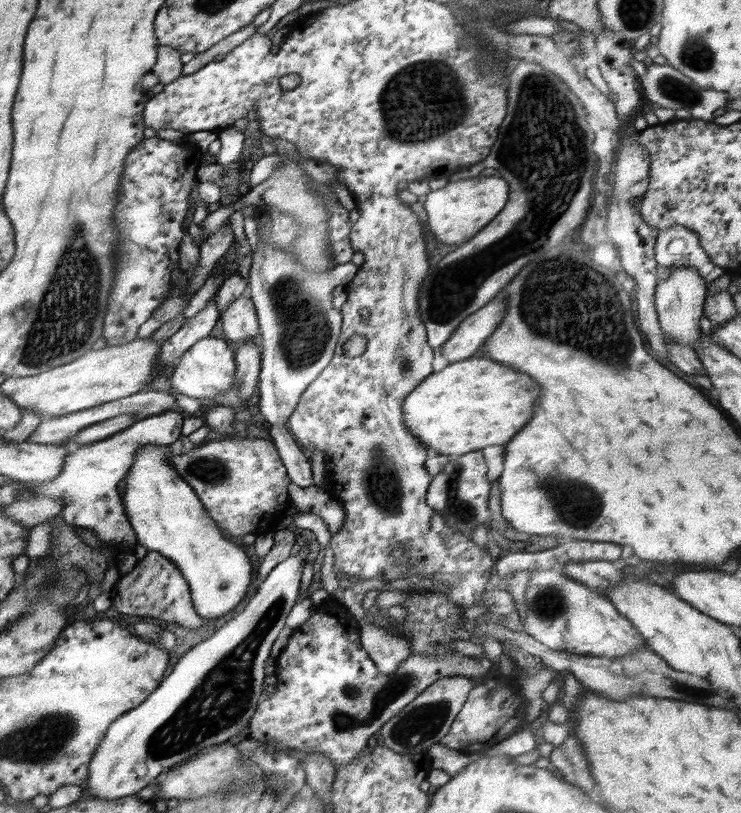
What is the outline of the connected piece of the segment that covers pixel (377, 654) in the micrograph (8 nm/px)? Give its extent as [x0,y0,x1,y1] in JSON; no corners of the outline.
[360,619,410,676]

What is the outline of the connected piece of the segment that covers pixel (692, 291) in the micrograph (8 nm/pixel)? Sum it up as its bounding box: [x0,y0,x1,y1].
[655,265,708,347]

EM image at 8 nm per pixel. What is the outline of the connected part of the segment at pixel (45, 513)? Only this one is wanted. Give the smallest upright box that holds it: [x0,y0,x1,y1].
[2,497,62,528]

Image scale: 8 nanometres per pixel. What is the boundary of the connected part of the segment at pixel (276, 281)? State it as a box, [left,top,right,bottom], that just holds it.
[247,237,358,488]

